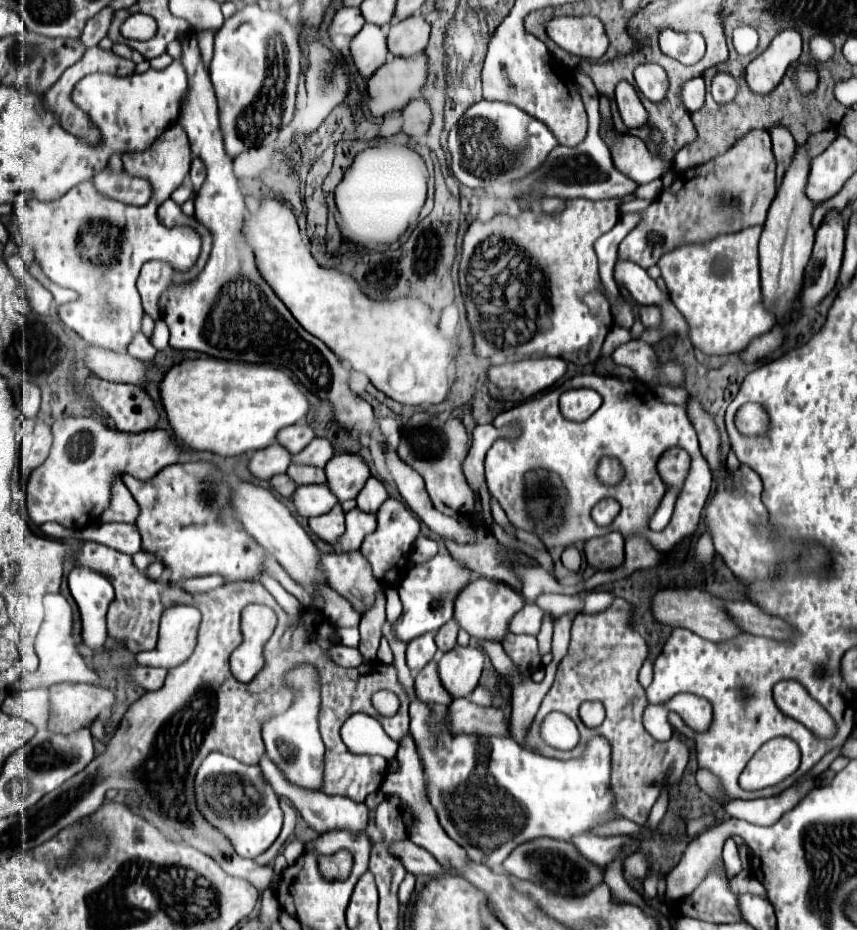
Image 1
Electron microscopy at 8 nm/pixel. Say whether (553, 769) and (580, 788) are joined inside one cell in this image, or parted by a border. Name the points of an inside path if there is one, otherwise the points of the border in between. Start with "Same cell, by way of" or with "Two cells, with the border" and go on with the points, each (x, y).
Same cell, by way of (568, 775)

